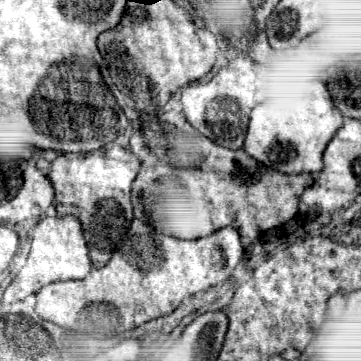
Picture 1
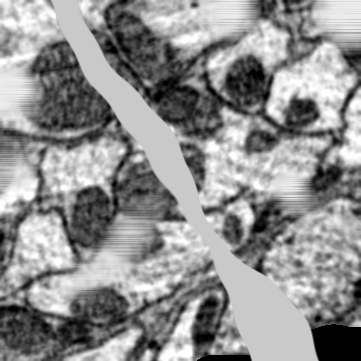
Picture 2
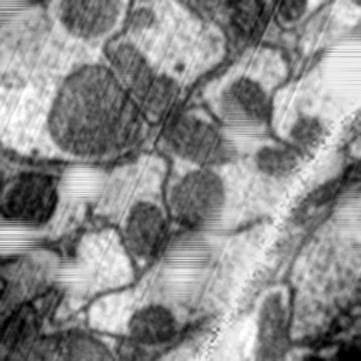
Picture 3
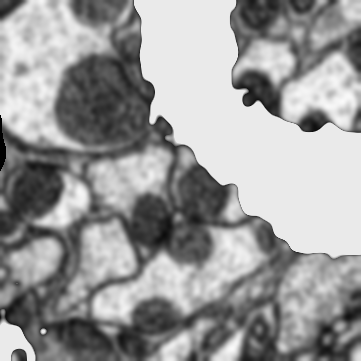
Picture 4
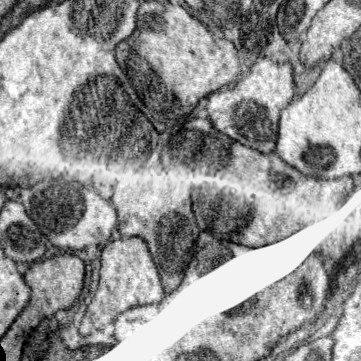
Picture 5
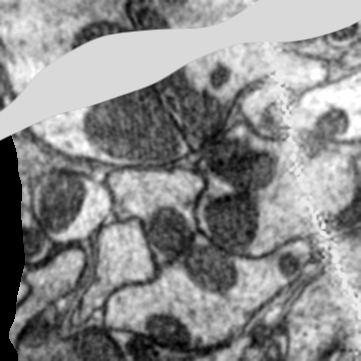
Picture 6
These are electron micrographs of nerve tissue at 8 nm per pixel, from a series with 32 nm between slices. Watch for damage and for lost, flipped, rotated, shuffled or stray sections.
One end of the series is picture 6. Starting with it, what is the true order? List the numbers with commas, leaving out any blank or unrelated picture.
6, 4, 3, 1, 2, 5

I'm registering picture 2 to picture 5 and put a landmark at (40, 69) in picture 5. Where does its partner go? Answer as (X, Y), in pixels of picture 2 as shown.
(8, 30)

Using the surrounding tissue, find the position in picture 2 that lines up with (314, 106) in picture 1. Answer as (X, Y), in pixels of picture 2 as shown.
(331, 66)

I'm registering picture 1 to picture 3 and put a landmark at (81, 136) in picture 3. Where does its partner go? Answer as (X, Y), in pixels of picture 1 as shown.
(58, 122)

